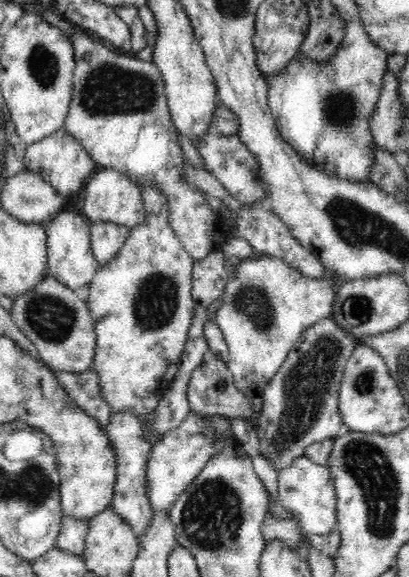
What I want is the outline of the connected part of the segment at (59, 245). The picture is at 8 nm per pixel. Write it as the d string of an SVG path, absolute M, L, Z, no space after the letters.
M60 212L45 224L47 231L47 269L48 275L54 276L66 287L80 289L87 287L99 270L93 249L88 219L80 212Z

